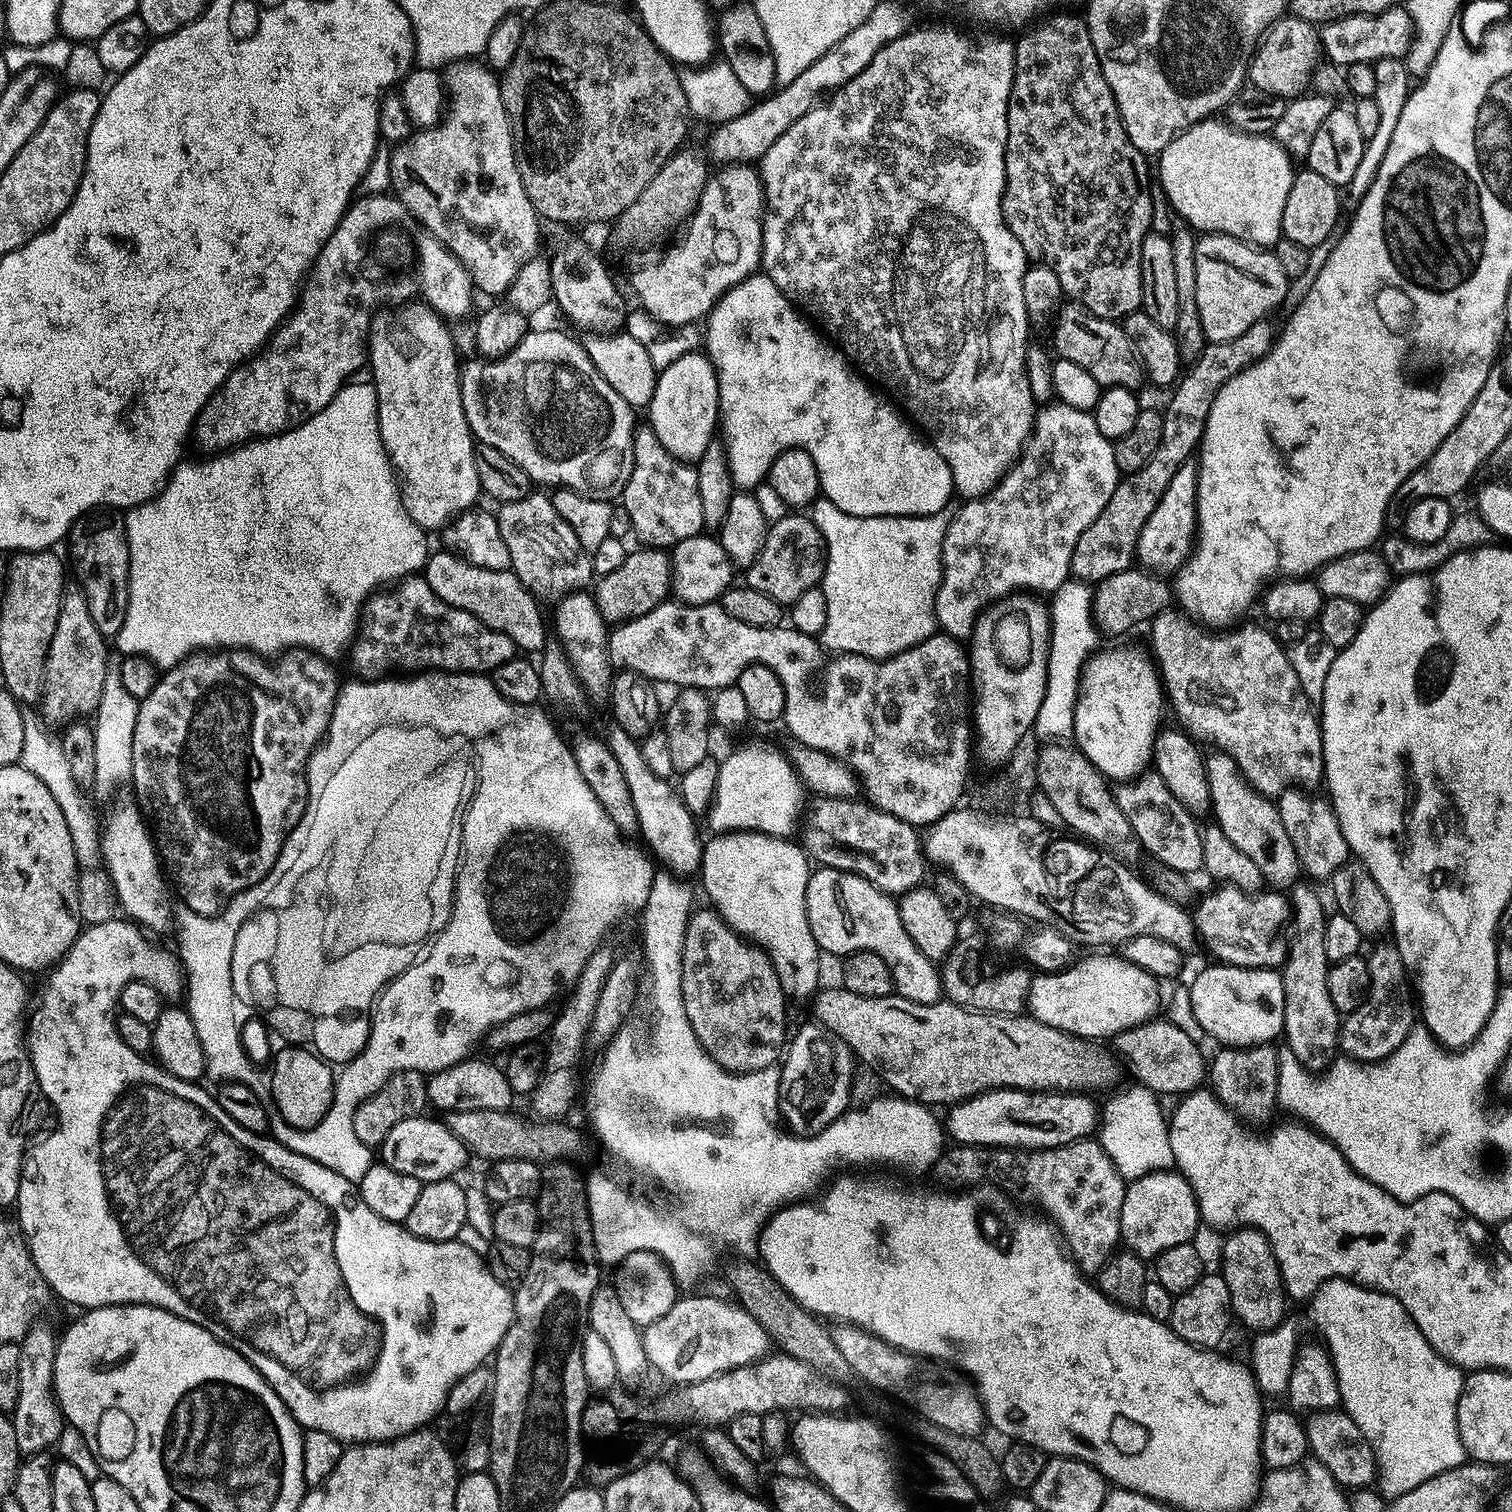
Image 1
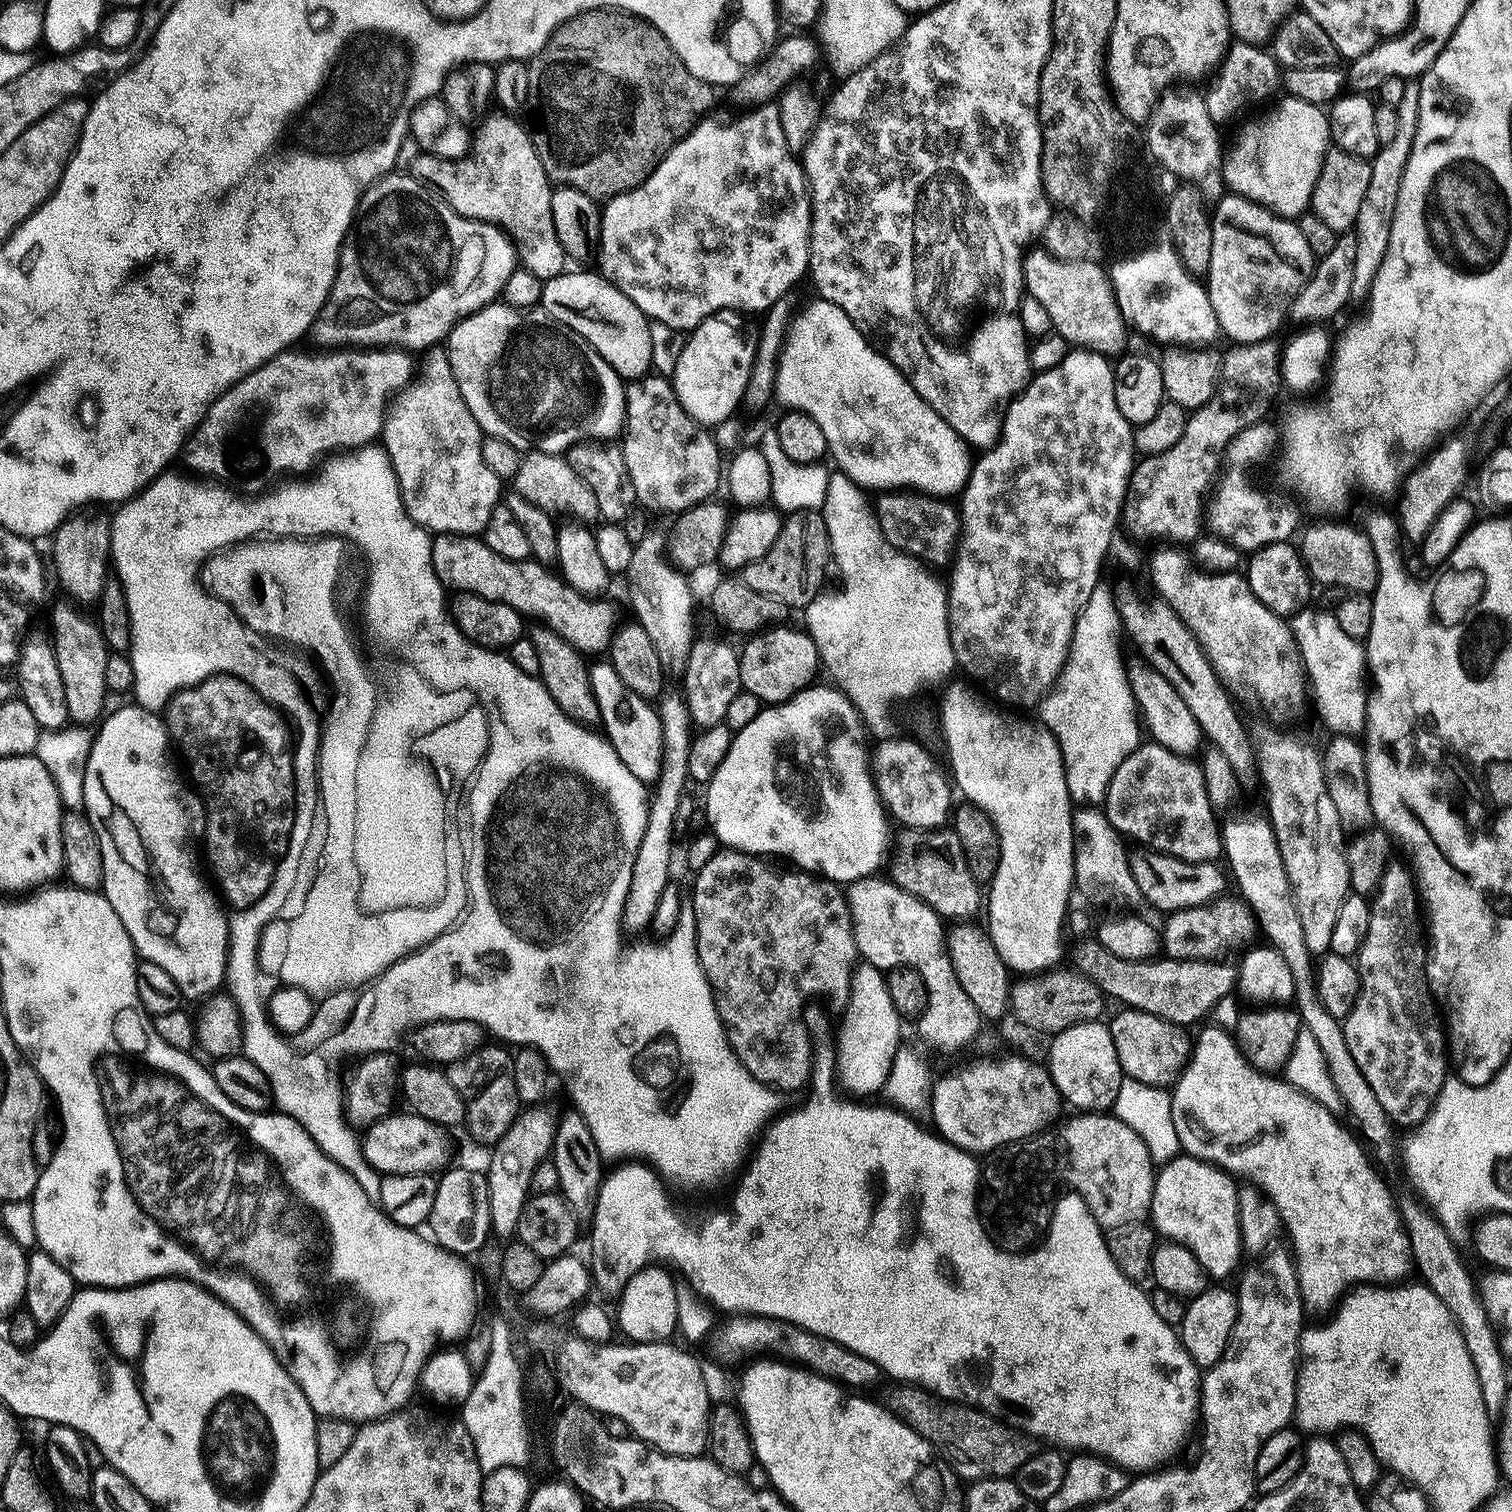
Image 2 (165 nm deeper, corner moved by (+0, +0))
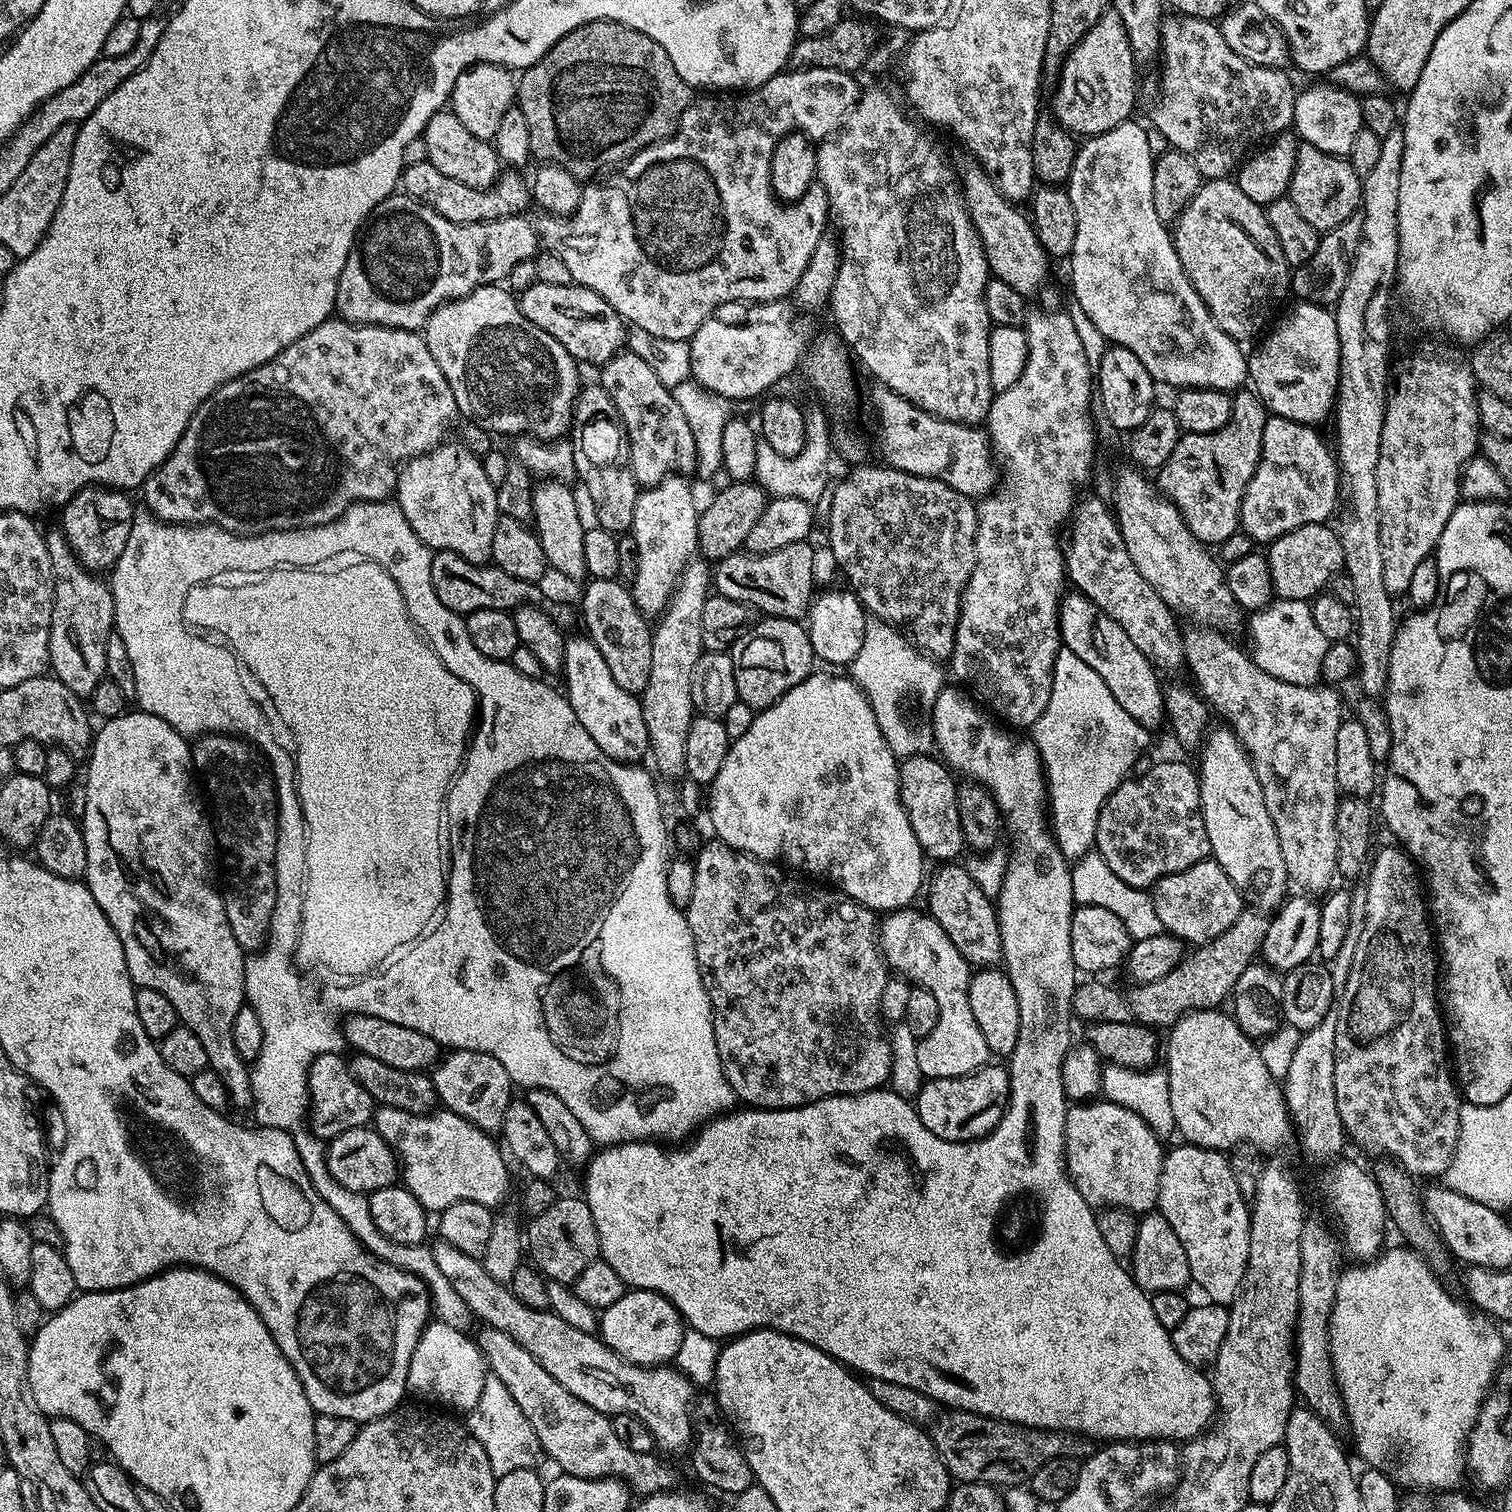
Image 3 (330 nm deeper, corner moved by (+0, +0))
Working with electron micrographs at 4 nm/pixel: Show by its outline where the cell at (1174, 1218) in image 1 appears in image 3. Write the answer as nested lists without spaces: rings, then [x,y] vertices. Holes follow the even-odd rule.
[[[1187,1142],[1181,1145],[1164,1157],[1158,1211],[1166,1218],[1174,1234],[1178,1234],[1182,1250],[1186,1250],[1195,1287],[1200,1287],[1209,1301],[1227,1305],[1235,1300],[1248,1265],[1252,1229],[1250,1208],[1239,1192],[1225,1153]]]

